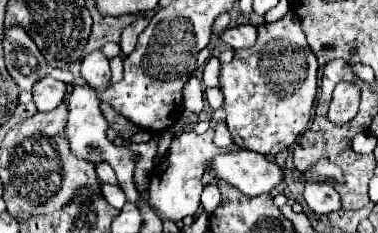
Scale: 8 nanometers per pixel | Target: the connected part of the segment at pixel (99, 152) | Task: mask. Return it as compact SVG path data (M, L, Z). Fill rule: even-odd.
M79 81L75 83L71 95L69 95L69 119L67 119L67 125L65 125L65 137L69 139L69 147L71 147L71 153L77 155L79 159L87 159L91 161L93 165L97 163L109 163L119 179L119 185L123 187L123 193L127 195L127 199L131 203L137 201L137 189L135 189L135 183L133 183L133 169L135 169L135 163L137 163L137 155L133 155L133 151L129 149L129 145L115 145L113 141L107 139L107 121L103 119L101 115L101 109L99 109L99 97L97 97L97 91L91 89L87 83Z

